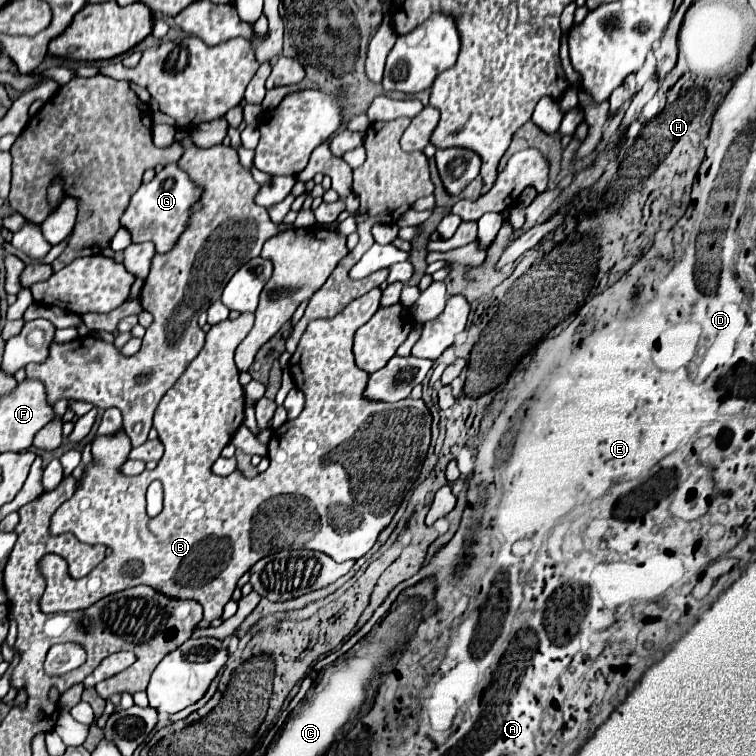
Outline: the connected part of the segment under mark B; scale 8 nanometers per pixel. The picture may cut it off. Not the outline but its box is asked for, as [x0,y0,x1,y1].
[40,288,432,622]

